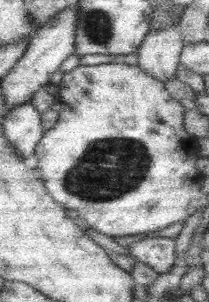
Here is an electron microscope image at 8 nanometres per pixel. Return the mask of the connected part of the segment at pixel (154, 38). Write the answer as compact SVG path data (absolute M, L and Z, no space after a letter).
M176 18L170 25L152 29L137 47L137 66L152 79L163 84L175 77L179 55L184 47L175 28Z

